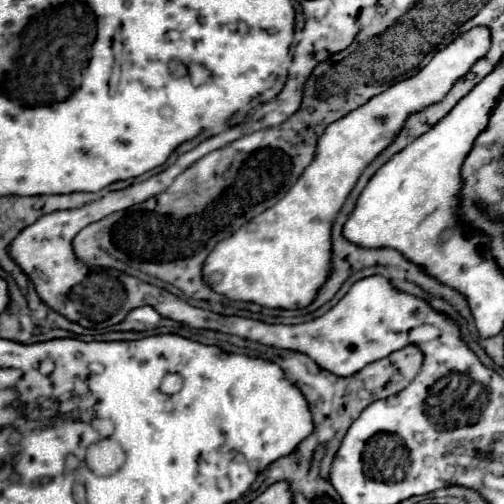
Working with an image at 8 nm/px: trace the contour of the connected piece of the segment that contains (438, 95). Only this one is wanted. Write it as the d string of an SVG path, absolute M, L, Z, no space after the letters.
M476 26L460 34L414 76L392 84L364 106L332 122L320 136L314 162L304 170L296 186L264 214L238 230L228 242L220 242L204 262L204 280L232 300L256 302L268 308L306 308L332 276L332 224L350 190L366 166L388 148L404 128L408 116L438 104L450 88L490 50L490 30Z

